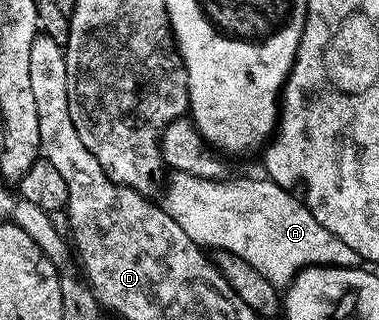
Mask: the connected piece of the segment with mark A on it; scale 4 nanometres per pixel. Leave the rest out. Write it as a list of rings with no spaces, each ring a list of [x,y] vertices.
[[[170,172],[169,186],[165,189],[163,208],[175,223],[179,223],[185,232],[197,245],[209,251],[230,253],[255,267],[259,275],[263,275],[269,282],[278,287],[289,286],[294,277],[303,269],[313,265],[328,265],[334,269],[355,269],[362,264],[362,259],[339,235],[331,235],[315,215],[305,205],[300,196],[294,195],[290,190],[279,187],[273,181],[262,179],[256,181],[253,177],[241,177],[238,181],[222,179],[199,179],[199,175]]]

